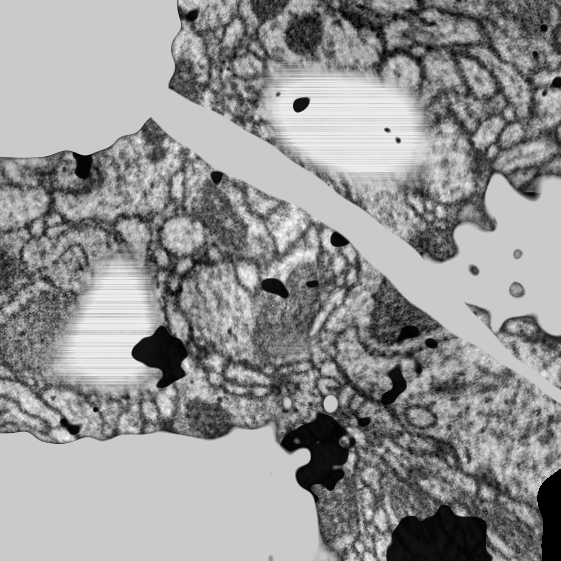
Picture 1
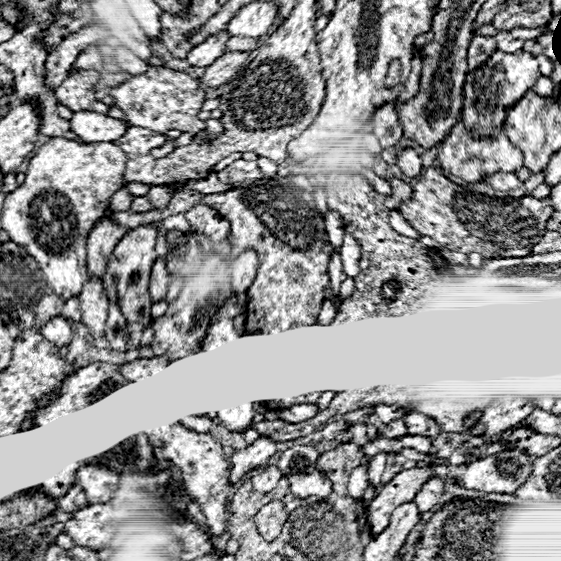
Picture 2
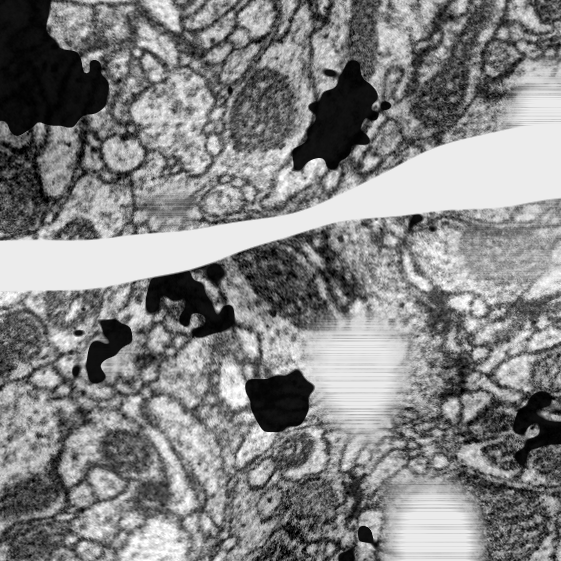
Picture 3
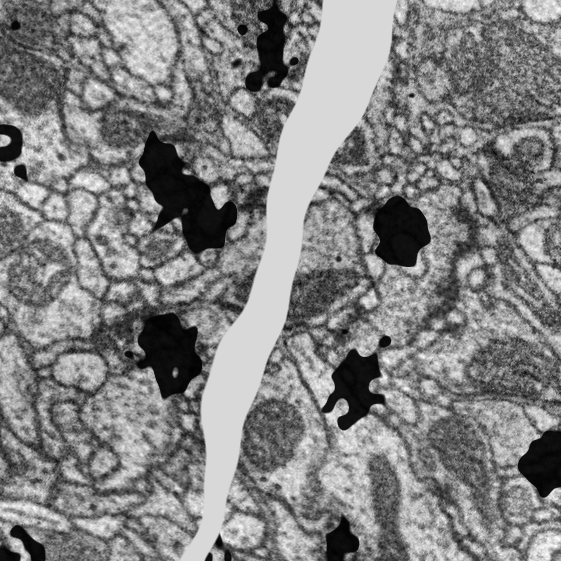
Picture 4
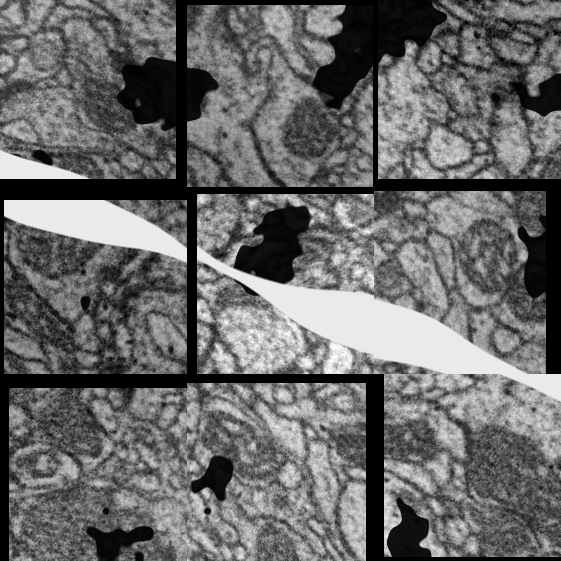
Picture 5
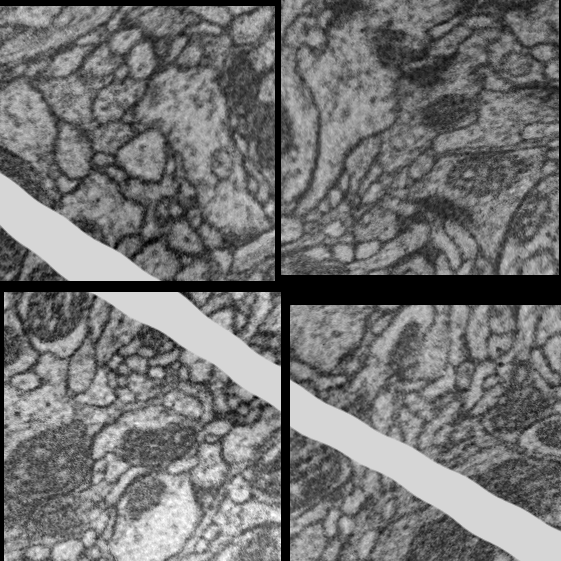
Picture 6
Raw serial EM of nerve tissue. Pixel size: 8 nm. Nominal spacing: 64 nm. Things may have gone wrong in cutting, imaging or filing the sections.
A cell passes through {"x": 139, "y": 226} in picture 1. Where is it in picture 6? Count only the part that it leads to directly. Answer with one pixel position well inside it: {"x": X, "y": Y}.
{"x": 242, "y": 441}

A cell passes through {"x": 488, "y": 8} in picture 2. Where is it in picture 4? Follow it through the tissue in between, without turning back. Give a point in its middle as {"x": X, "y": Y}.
{"x": 538, "y": 560}

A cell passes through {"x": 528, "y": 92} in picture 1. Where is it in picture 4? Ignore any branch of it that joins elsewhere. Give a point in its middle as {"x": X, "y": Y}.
{"x": 15, "y": 385}

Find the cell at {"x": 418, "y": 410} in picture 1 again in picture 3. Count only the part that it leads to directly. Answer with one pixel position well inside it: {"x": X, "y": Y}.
{"x": 446, "y": 80}

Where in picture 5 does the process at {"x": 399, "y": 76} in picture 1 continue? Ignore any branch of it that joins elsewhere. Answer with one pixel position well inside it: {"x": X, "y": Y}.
{"x": 447, "y": 149}

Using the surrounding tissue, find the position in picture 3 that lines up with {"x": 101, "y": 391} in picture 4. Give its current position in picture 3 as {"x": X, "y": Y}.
{"x": 147, "y": 135}

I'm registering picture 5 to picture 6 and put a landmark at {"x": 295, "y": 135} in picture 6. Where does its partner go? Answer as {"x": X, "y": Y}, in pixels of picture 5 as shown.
{"x": 282, "y": 144}

